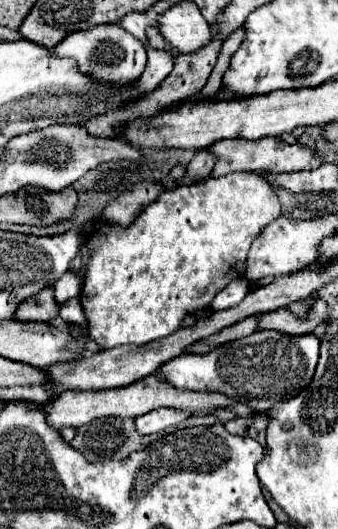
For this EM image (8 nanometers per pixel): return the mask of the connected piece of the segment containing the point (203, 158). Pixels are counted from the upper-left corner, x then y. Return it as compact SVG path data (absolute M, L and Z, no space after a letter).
M208 148L206 150L200 150L192 158L192 162L188 164L188 176L196 176L196 178L208 176L212 172L214 164L216 164L216 156Z

